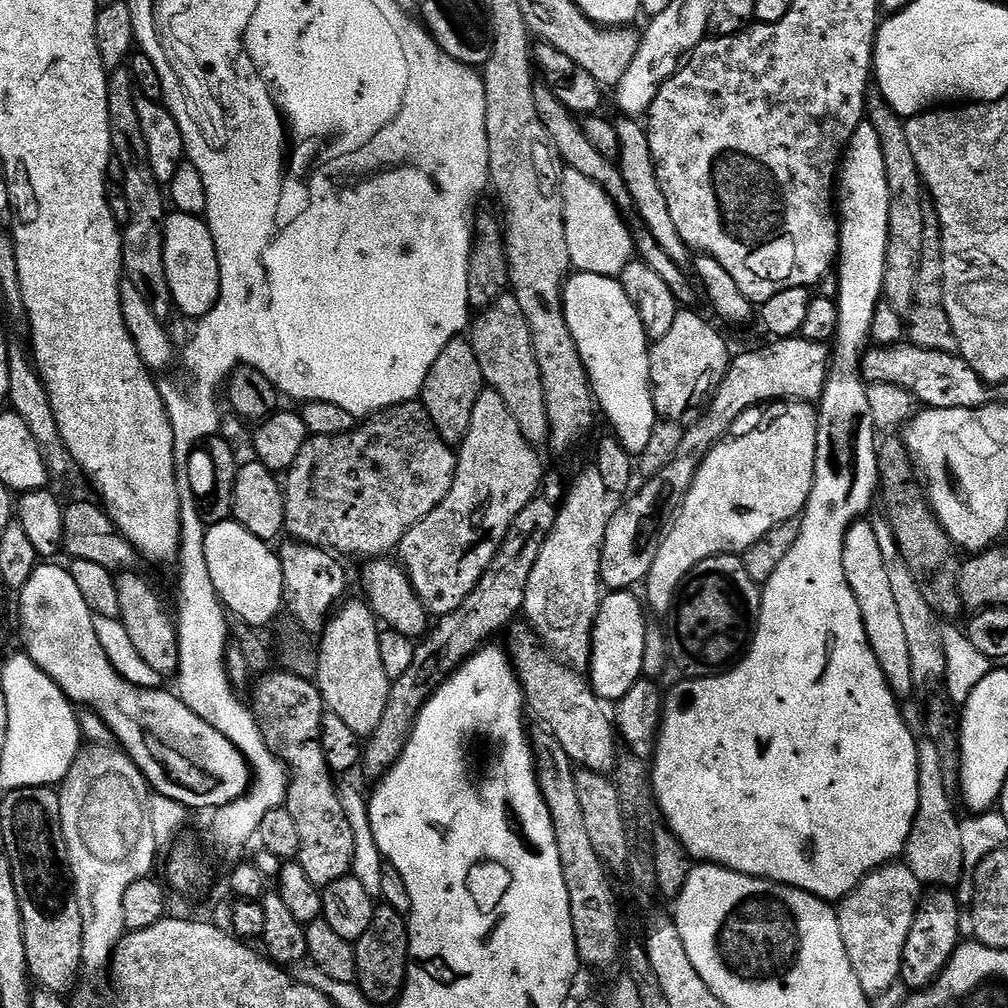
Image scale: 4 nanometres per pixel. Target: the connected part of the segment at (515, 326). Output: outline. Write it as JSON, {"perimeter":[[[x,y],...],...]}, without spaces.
{"perimeter":[[[505,294],[499,296],[488,308],[479,313],[480,316],[471,321],[470,343],[478,362],[482,366],[484,383],[491,391],[500,395],[502,402],[514,414],[514,422],[518,422],[518,430],[534,446],[543,445],[548,438],[548,415],[546,414],[546,394],[542,390],[542,374],[538,370],[538,358],[534,354],[534,342],[530,334],[530,326],[526,322],[526,314],[522,314],[522,306],[518,306],[515,296]]]}

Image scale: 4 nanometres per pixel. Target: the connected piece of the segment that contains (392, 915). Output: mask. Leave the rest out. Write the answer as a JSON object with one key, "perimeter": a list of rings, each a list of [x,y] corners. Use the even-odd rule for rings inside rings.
{"perimeter":[[[387,906],[377,907],[370,922],[370,930],[355,941],[356,987],[373,1006],[395,1005],[408,979],[408,921],[399,912]]]}

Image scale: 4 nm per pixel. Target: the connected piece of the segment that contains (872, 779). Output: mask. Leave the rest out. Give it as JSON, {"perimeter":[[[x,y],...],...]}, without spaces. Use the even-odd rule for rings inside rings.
{"perimeter":[[[865,122],[858,126],[858,130],[854,130],[838,168],[840,251],[838,253],[839,292],[835,298],[838,322],[834,343],[830,348],[828,380],[824,383],[824,392],[819,398],[816,414],[814,486],[810,490],[808,505],[804,507],[799,517],[798,542],[790,546],[790,554],[782,558],[778,570],[774,570],[768,583],[763,585],[760,618],[756,621],[756,633],[752,635],[752,642],[743,660],[731,670],[714,676],[681,679],[681,684],[674,685],[669,692],[666,692],[662,700],[662,719],[658,725],[654,755],[650,760],[655,807],[661,817],[664,815],[663,823],[676,835],[678,842],[693,861],[719,864],[721,868],[729,868],[747,876],[757,876],[759,880],[772,880],[776,884],[787,884],[789,888],[801,888],[803,892],[809,892],[819,900],[829,902],[843,900],[874,869],[903,857],[904,846],[918,810],[918,750],[916,749],[918,740],[917,737],[912,737],[912,732],[908,729],[903,714],[900,713],[901,701],[886,682],[882,674],[882,666],[878,666],[878,658],[874,658],[874,650],[866,638],[866,626],[862,622],[858,602],[846,582],[846,570],[842,566],[842,550],[848,527],[869,515],[868,507],[871,506],[872,499],[877,499],[880,483],[878,437],[876,438],[878,429],[873,415],[870,414],[867,387],[860,374],[860,362],[862,349],[871,334],[875,308],[882,301],[889,218],[890,190],[886,186],[886,162],[882,162],[882,142],[878,142],[878,134],[874,131],[874,126]]]}

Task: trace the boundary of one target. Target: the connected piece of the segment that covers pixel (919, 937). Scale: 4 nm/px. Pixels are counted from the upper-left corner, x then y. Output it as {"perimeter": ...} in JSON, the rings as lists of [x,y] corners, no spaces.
{"perimeter":[[[928,890],[921,895],[914,922],[904,947],[904,961],[900,967],[900,980],[908,990],[928,988],[942,974],[950,962],[956,945],[961,943],[960,904],[952,890]]]}

